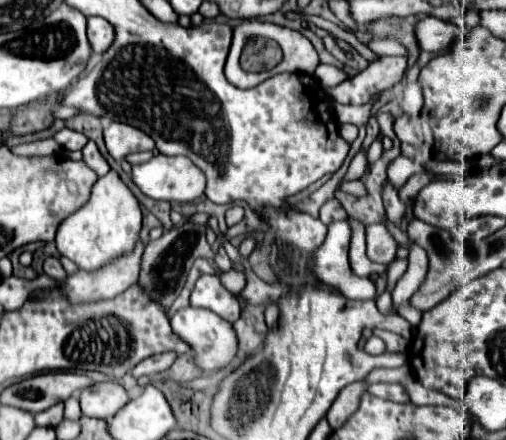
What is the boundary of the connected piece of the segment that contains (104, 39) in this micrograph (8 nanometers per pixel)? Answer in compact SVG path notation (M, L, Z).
M99 16L87 18L87 38L89 38L89 44L95 54L103 54L103 50L107 50L107 46L111 46L113 36L115 36L113 28L107 20L103 20Z

